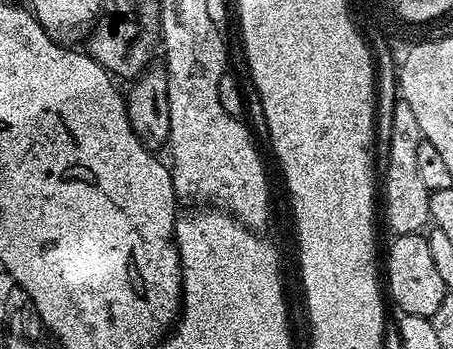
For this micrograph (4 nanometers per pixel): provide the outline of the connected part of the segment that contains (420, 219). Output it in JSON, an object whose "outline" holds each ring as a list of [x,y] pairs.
{"outline":[[[402,100],[396,101],[391,110],[391,135],[387,138],[387,171],[381,174],[381,214],[387,217],[387,226],[395,236],[420,233],[431,217],[432,191],[425,188],[417,168],[417,144],[423,141],[413,108]]]}

